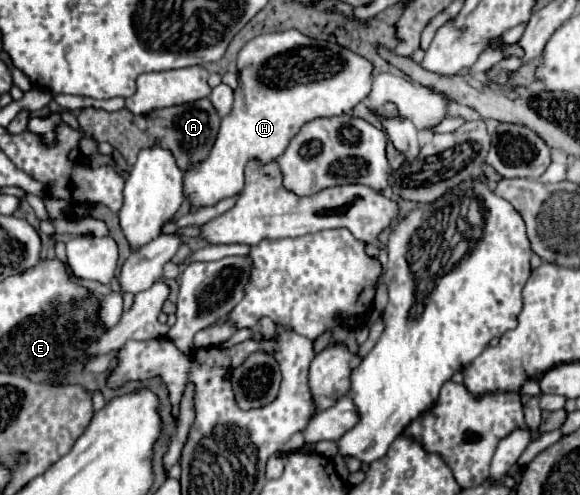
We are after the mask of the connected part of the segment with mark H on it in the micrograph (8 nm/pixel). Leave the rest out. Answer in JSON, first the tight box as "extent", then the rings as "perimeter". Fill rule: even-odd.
{"extent":[184,30,372,208],"perimeter":[[[298,30],[260,34],[248,40],[238,52],[236,66],[238,88],[234,90],[234,106],[232,112],[220,122],[218,138],[210,150],[210,158],[194,164],[184,172],[184,196],[192,208],[214,206],[228,196],[236,196],[244,186],[244,166],[250,158],[258,158],[262,162],[276,160],[286,150],[290,138],[302,128],[302,124],[322,116],[340,116],[352,112],[352,108],[362,102],[372,88],[372,64],[366,58],[334,42],[308,38]]]}

